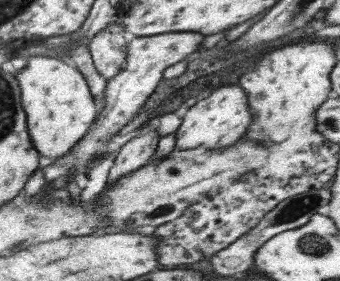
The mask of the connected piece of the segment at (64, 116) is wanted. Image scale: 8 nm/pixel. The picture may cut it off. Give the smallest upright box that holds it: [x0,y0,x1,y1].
[16,57,98,157]

